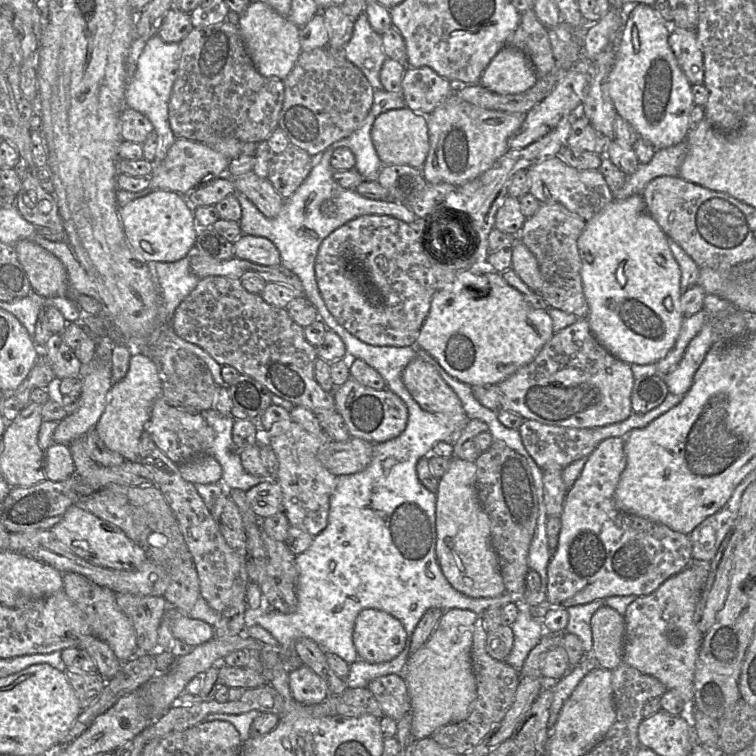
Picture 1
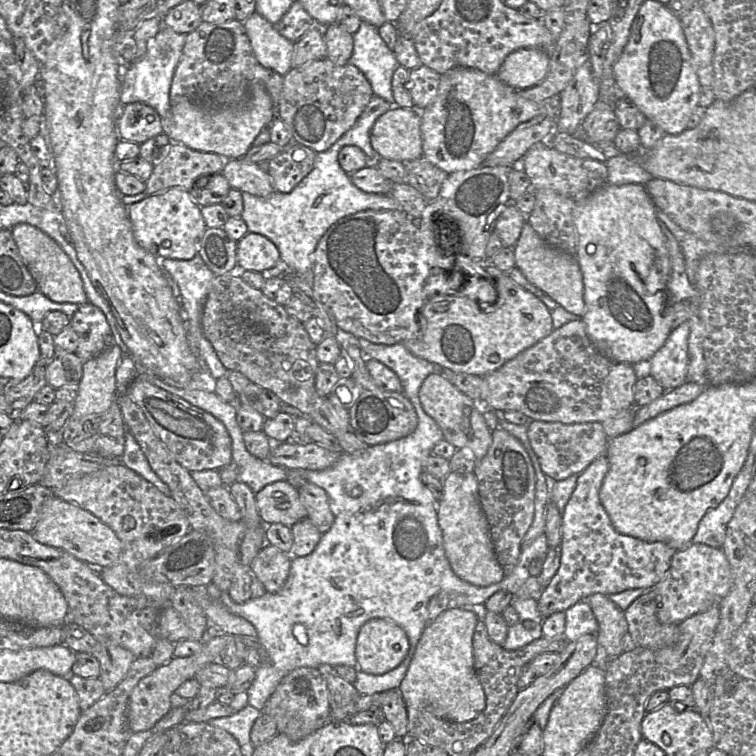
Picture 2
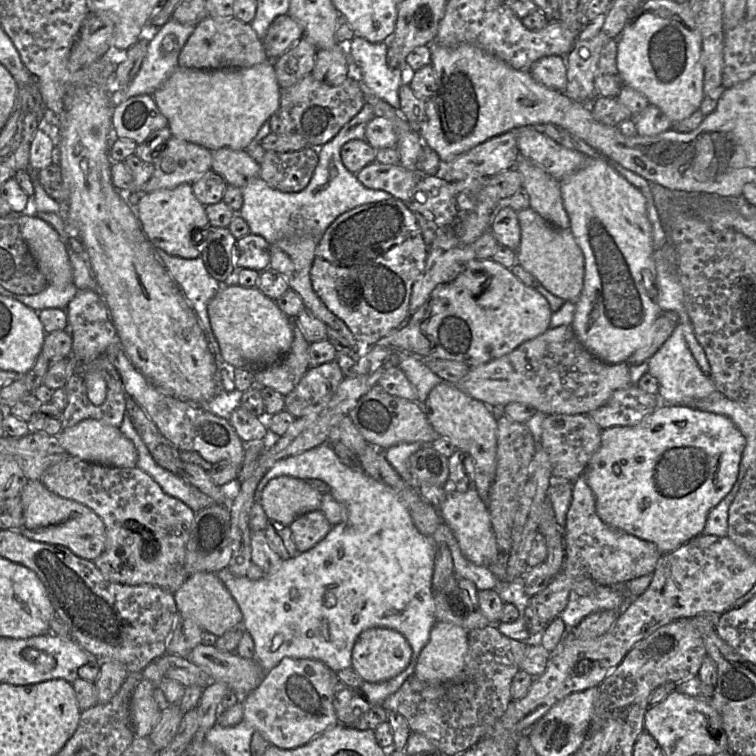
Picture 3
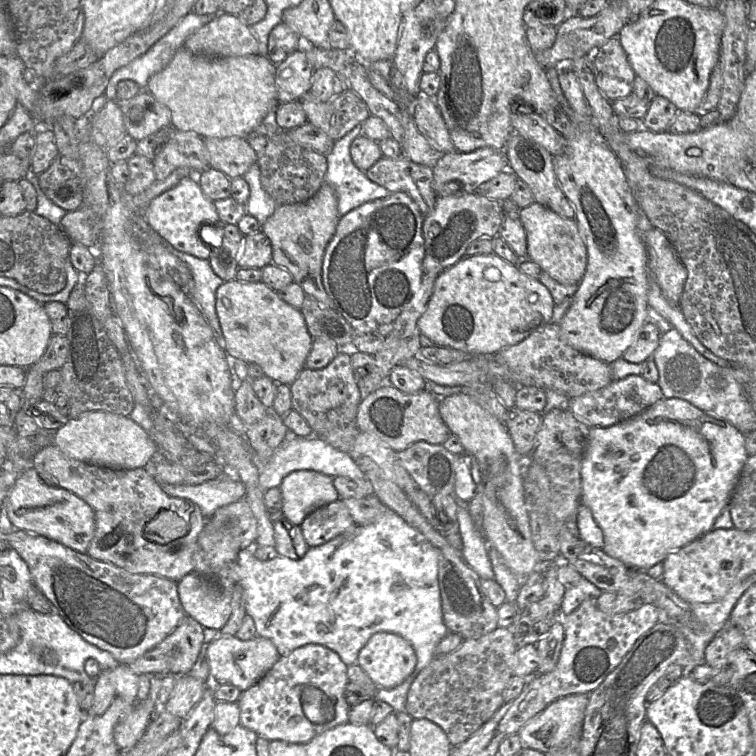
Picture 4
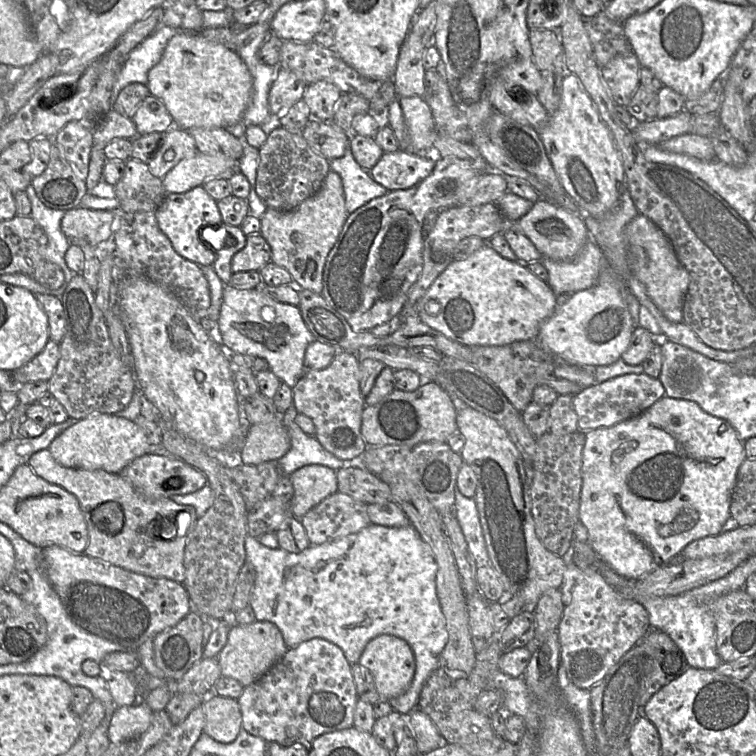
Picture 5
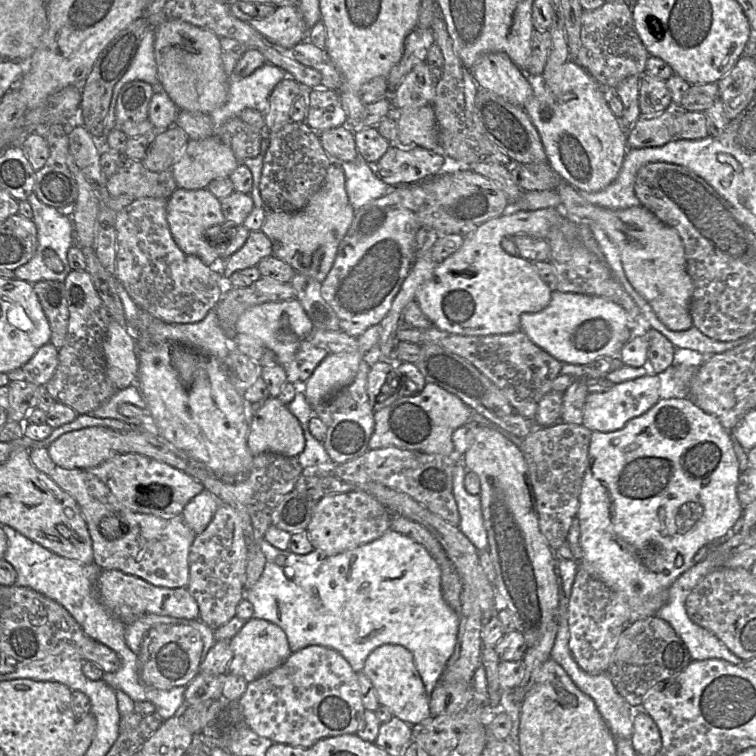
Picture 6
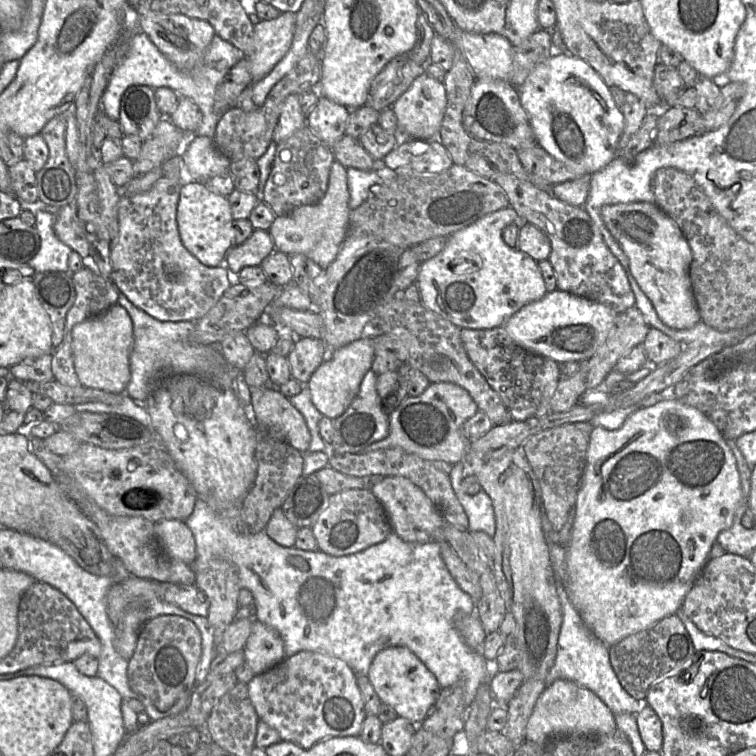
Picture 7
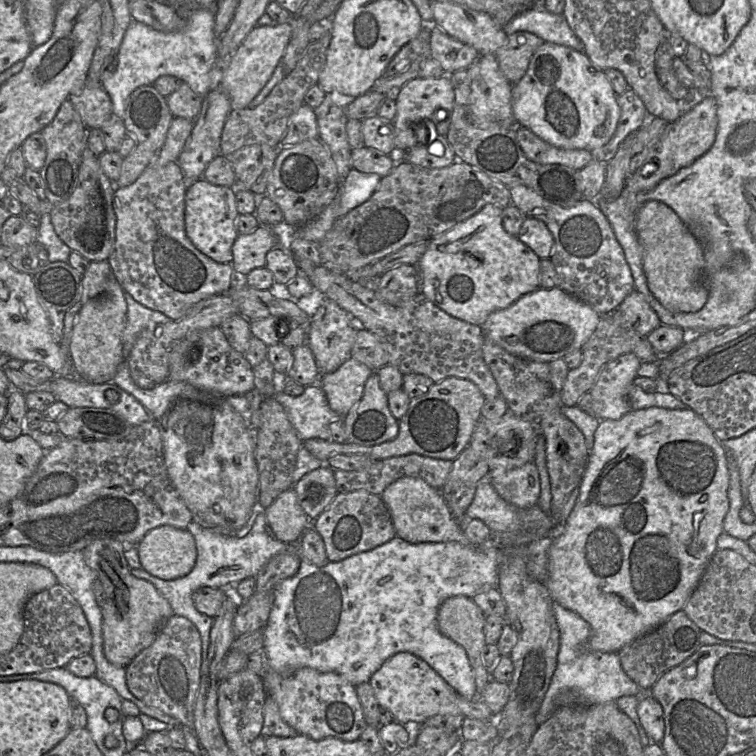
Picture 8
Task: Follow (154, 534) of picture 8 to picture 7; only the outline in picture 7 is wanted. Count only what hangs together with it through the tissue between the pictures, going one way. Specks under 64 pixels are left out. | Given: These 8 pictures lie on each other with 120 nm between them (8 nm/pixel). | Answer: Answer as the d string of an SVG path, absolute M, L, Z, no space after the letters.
M180 520L154 523L154 533L162 551L169 557L192 565L196 559L195 539L190 529Z

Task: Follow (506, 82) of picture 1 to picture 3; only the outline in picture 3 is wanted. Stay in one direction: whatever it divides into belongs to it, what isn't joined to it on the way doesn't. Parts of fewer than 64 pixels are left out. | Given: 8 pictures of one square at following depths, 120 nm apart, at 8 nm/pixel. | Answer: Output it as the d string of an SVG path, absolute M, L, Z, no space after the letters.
M547 56L536 61L528 70L532 77L546 87L564 92L567 87L566 57Z

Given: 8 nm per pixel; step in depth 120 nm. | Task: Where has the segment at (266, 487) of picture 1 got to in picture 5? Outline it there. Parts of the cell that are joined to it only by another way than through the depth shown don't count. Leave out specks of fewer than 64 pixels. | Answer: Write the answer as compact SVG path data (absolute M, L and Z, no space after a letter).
M305 465L289 478L294 488L290 506L296 519L301 519L311 508L338 491L336 471L324 465Z

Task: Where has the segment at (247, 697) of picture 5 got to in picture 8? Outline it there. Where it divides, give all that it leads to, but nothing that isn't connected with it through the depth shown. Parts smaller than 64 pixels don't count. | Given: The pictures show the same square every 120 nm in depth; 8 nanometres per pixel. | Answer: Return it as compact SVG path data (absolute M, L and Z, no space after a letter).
M305 667L289 676L265 671L262 680L266 696L271 696L276 701L281 718L298 734L314 740L334 737L355 741L360 739L368 725L356 687L337 673L324 673Z

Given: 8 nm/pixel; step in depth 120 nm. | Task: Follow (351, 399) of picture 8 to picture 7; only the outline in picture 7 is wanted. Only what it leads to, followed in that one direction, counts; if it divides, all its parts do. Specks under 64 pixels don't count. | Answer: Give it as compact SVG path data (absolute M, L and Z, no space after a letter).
M365 335L332 351L327 348L326 360L307 383L314 405L325 416L335 419L342 415L357 396L366 373L372 369L375 348L372 335Z

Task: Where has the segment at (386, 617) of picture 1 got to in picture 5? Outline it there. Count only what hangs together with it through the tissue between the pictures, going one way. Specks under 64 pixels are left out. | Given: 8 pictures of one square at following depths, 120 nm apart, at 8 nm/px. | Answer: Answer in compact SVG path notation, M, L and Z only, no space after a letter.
M390 634L370 640L358 664L371 673L381 699L387 701L403 694L415 673L415 657L410 645Z

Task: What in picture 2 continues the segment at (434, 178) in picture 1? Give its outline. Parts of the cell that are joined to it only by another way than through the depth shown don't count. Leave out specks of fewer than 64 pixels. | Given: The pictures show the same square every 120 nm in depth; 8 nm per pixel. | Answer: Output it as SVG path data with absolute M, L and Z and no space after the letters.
M458 67L441 75L438 94L421 113L423 153L426 159L448 174L483 165L486 158L521 123L539 115L558 119L560 100L534 102L503 83L497 75Z

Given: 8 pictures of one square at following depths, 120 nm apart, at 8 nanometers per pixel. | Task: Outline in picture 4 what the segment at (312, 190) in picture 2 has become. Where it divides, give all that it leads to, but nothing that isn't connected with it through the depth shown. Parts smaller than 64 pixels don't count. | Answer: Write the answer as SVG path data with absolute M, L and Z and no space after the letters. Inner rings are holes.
M356 126L335 141L333 149L326 155L327 172L324 182L336 192L340 217L366 202L391 194L385 187L371 181L351 158L351 143L362 134L362 126ZM258 163L253 164L243 178L249 186L246 213L257 219L260 225L263 225L279 204L263 189Z

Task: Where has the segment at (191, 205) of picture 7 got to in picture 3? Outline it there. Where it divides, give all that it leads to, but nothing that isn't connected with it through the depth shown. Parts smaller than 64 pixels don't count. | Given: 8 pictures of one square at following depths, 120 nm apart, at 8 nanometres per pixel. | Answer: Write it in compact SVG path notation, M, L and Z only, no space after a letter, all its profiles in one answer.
M180 184L172 189L157 190L143 195L136 203L135 211L142 229L149 241L167 254L185 259L198 258L201 255L202 234L209 227L206 207L193 193L192 184Z

